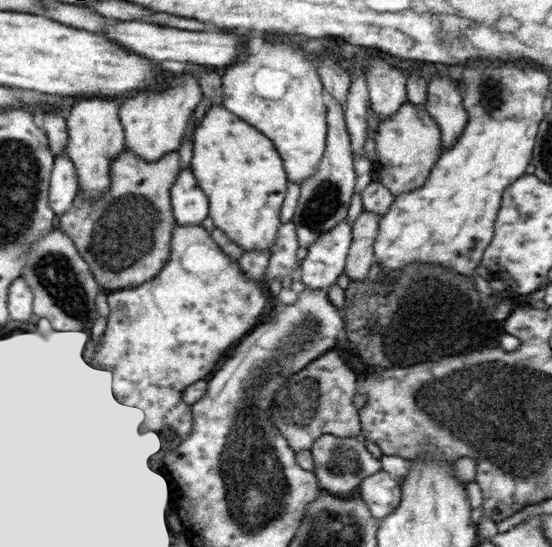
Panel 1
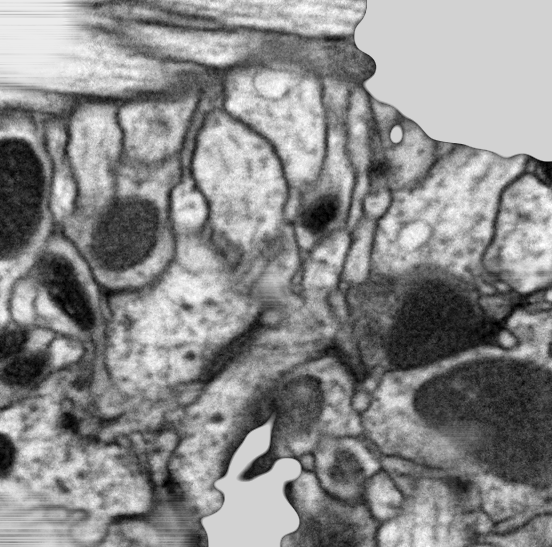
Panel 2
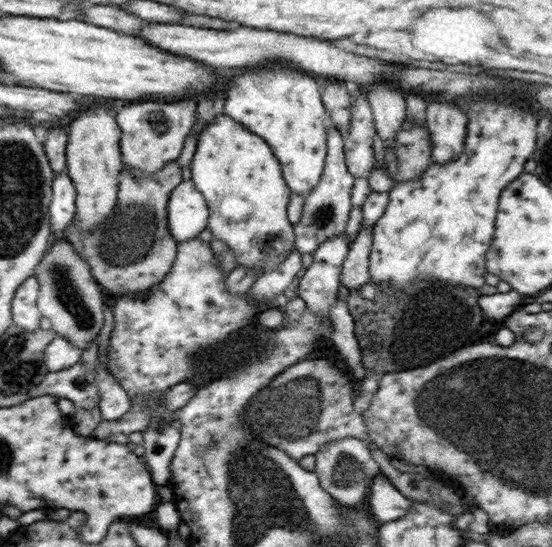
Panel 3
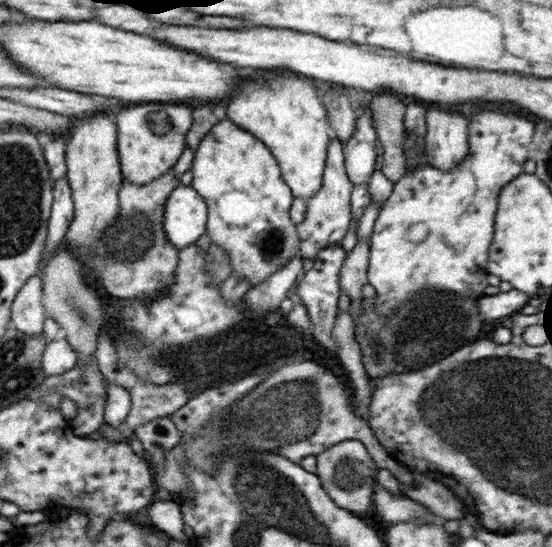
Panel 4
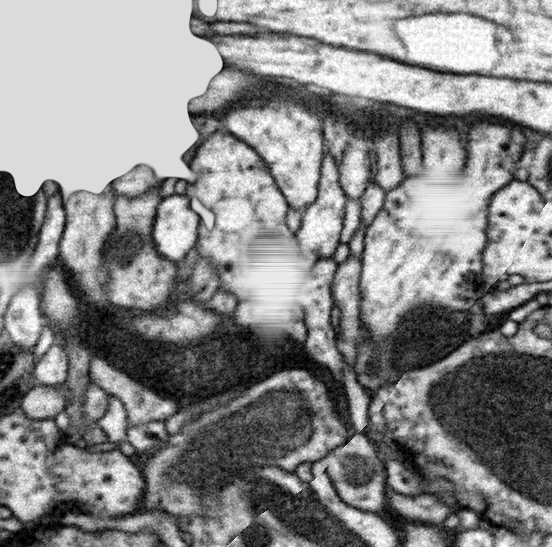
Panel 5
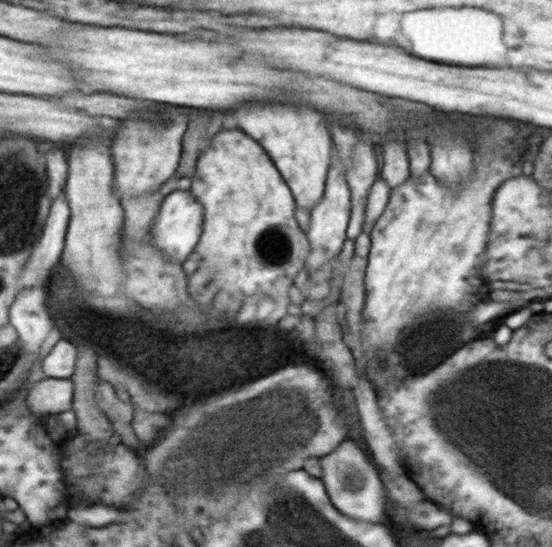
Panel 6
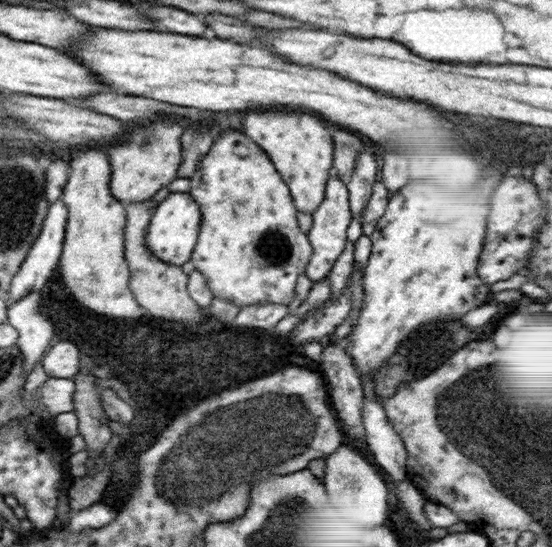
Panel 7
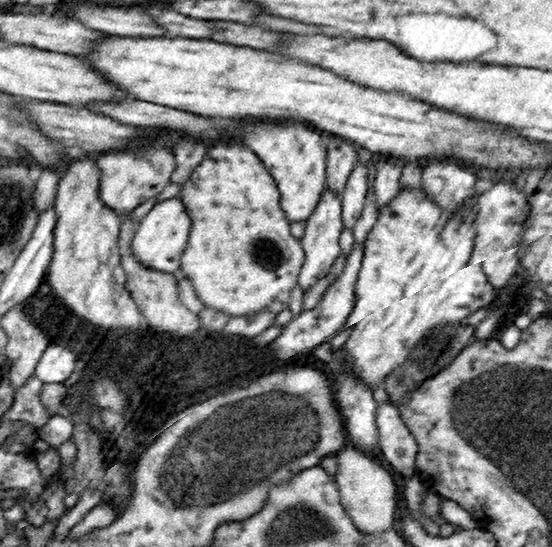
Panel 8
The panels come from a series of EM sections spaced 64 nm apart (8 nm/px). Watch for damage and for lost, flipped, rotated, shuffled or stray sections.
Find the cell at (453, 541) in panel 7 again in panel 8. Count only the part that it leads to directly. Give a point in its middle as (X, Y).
(471, 546)

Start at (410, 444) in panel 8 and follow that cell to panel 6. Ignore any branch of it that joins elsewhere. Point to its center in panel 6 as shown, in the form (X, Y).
(380, 440)

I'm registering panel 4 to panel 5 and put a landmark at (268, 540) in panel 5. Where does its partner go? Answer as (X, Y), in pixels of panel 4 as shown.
(262, 546)

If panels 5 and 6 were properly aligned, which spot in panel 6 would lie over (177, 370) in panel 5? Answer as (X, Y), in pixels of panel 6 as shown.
(183, 363)

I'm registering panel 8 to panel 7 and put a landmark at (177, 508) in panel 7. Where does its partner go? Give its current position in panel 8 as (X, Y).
(184, 504)

